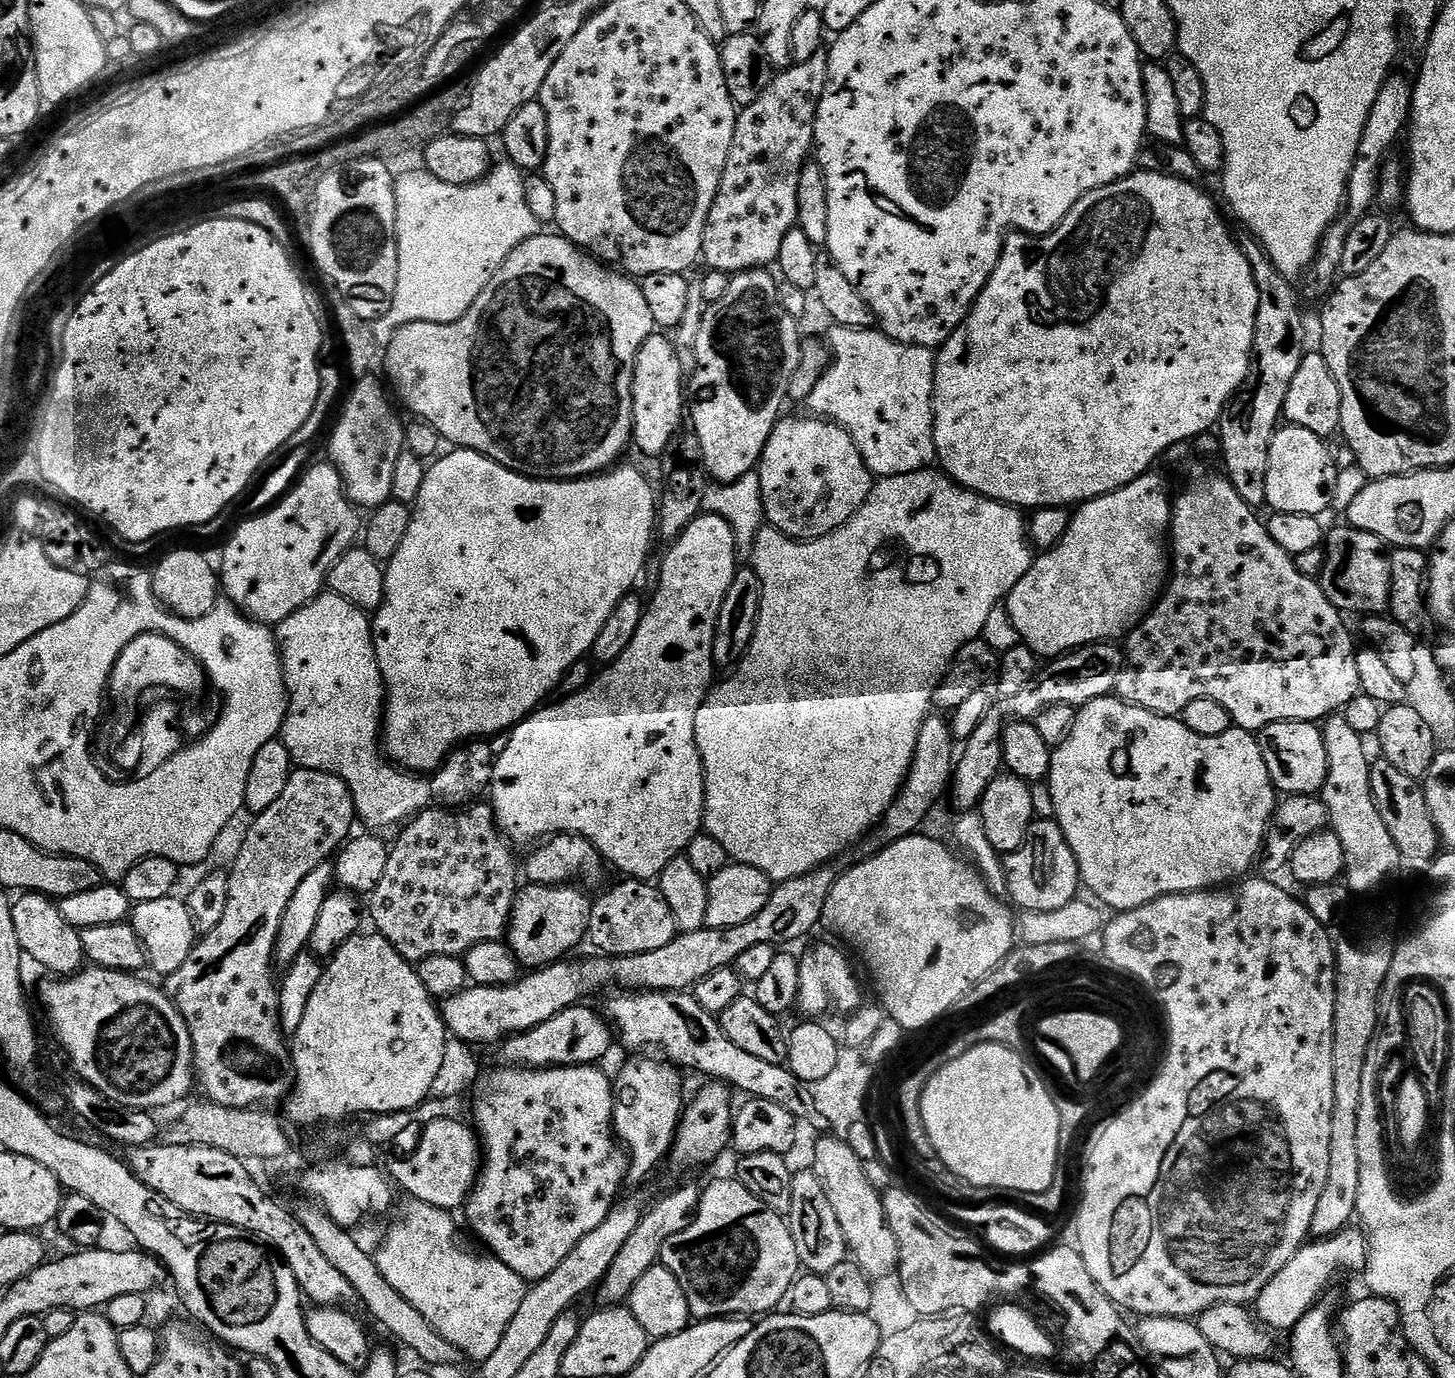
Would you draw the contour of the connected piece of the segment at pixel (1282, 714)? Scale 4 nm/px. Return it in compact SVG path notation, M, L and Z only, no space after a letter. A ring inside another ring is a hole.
M1227 475L1200 476L1192 480L1184 488L1181 496L1175 497L1172 505L1172 527L1170 529L1170 579L1159 600L1152 606L1151 612L1127 633L1128 645L1123 645L1124 668L1118 674L1115 695L1120 699L1142 706L1159 716L1179 717L1190 706L1190 702L1198 698L1214 698L1214 702L1222 702L1230 714L1233 725L1245 732L1259 734L1268 724L1277 724L1283 720L1306 720L1323 722L1329 716L1335 716L1346 707L1351 700L1361 695L1360 663L1356 660L1358 644L1352 641L1348 628L1344 625L1345 617L1340 609L1326 598L1319 579L1302 574L1296 569L1296 561L1274 538L1270 538L1268 525L1259 520L1257 513L1234 490Z

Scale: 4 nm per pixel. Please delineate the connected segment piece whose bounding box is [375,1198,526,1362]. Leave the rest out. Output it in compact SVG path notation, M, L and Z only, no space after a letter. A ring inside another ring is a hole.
M411 1198L405 1201L404 1217L389 1230L380 1252L375 1253L382 1278L386 1278L386 1282L390 1282L390 1286L394 1286L394 1290L398 1290L398 1294L402 1294L402 1298L406 1298L406 1302L410 1302L410 1306L414 1306L414 1310L418 1310L418 1314L422 1314L422 1318L426 1318L442 1338L446 1338L446 1342L458 1346L467 1359L469 1356L475 1362L483 1362L498 1350L498 1342L502 1342L506 1326L510 1326L518 1306L522 1306L526 1281L491 1254L475 1256L467 1252L456 1237L456 1220L452 1217L455 1215L449 1209Z

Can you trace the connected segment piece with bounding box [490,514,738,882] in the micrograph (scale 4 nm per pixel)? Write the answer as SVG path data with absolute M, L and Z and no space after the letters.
M700 514L689 522L684 532L674 540L671 546L673 548L668 553L663 553L661 578L651 593L653 594L652 601L650 599L647 601L642 626L638 626L638 634L634 634L634 642L630 642L630 646L626 646L626 650L622 650L622 658L607 665L601 671L604 673L593 684L586 685L581 692L576 692L573 696L558 701L557 704L549 703L547 706L537 708L532 715L511 729L504 753L499 753L496 756L490 789L490 803L492 811L496 814L496 823L499 824L500 831L508 837L513 845L519 846L519 844L528 843L531 845L533 842L540 842L547 837L561 834L581 836L589 840L600 851L601 856L611 867L613 864L618 871L624 872L620 874L633 880L652 882L659 878L662 870L666 870L666 866L670 866L670 862L675 856L687 853L694 837L701 835L704 826L704 763L696 741L696 723L698 722L698 710L708 699L709 691L714 684L714 680L712 681L712 668L714 669L712 647L722 602L738 571L738 563L736 564L738 545L734 530L723 518Z

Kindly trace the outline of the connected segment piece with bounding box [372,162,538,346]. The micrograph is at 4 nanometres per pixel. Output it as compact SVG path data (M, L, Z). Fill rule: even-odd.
M511 162L497 163L492 171L478 181L477 184L467 184L466 186L450 186L446 182L442 182L438 178L434 178L426 170L420 172L404 172L395 177L396 182L396 241L398 242L398 286L394 290L394 298L390 310L385 316L380 316L372 324L374 330L374 338L377 345L386 346L392 340L392 335L398 329L407 324L414 322L434 322L435 324L453 324L458 318L462 318L470 310L470 306L474 306L474 302L478 298L478 294L482 294L482 290L486 290L486 286L490 282L490 278L494 278L494 274L502 266L502 262L506 262L506 258L510 258L510 254L522 242L526 242L531 236L537 235L538 225L534 214L526 206L526 190L524 189L525 173L521 172L515 164Z

